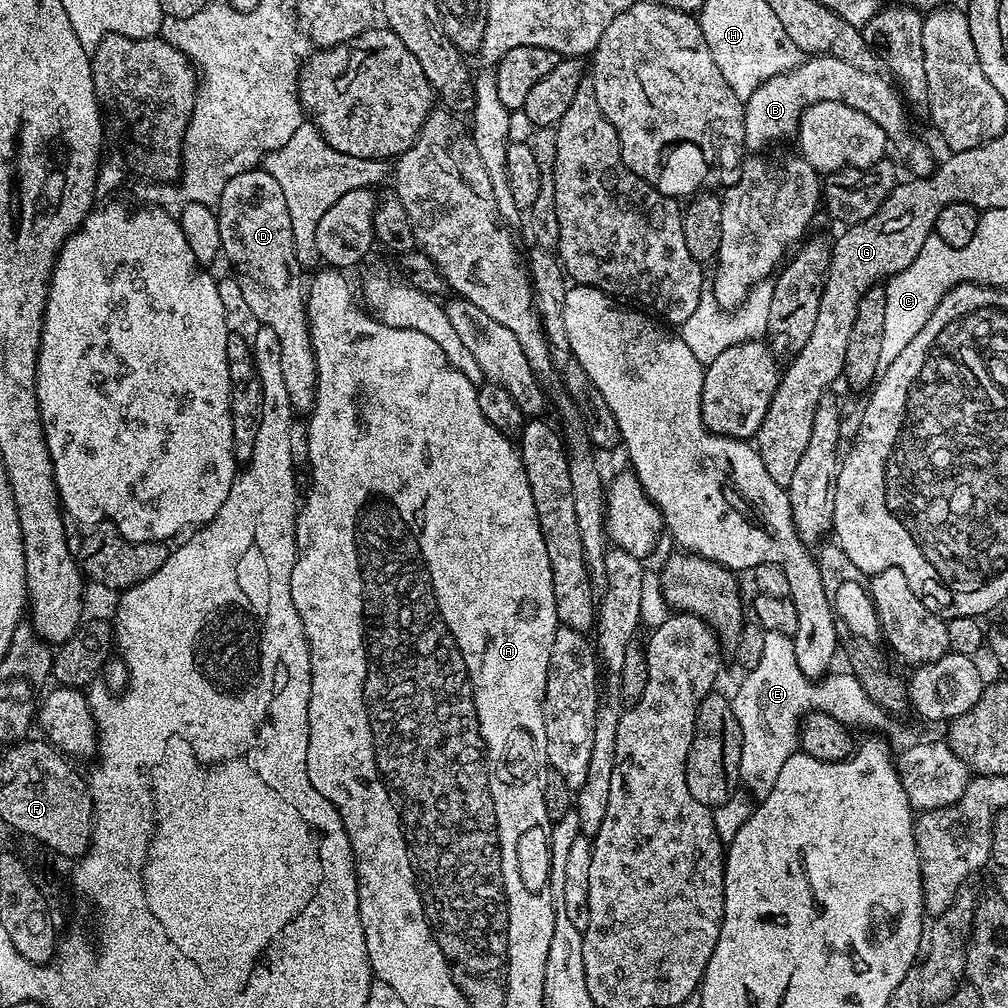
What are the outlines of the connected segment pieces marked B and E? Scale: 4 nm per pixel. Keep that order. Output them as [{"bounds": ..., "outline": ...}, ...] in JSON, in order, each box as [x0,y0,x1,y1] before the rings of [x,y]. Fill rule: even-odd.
[{"bounds":[744,54,936,177],"outline":[[[816,54],[805,59],[795,69],[774,75],[753,91],[744,104],[744,144],[750,152],[763,151],[763,146],[778,142],[799,131],[802,113],[810,105],[822,101],[838,101],[866,114],[871,121],[883,128],[889,145],[906,164],[913,177],[926,177],[936,165],[931,150],[908,128],[907,105],[889,80],[877,71],[862,70],[831,54]],[[890,82],[890,83],[889,83]]]},{"bounds":[730,632,920,799],"outline":[[[765,632],[764,637],[765,649],[762,650],[761,661],[758,662],[758,666],[745,673],[746,678],[730,698],[734,716],[738,719],[739,730],[742,731],[742,760],[739,762],[739,774],[742,778],[747,777],[748,774],[754,774],[755,795],[753,794],[753,797],[755,799],[764,799],[766,794],[774,788],[774,782],[777,781],[782,772],[786,759],[799,749],[800,726],[805,716],[811,712],[828,713],[836,720],[852,728],[858,728],[858,726],[882,728],[883,731],[886,731],[888,743],[898,754],[920,742],[917,730],[908,726],[906,722],[901,723],[899,728],[891,728],[891,715],[870,698],[865,687],[858,682],[852,673],[834,674],[835,672],[832,672],[816,681],[806,676],[802,672],[801,666],[798,665],[797,654],[794,652],[791,637],[773,632]]]}]

